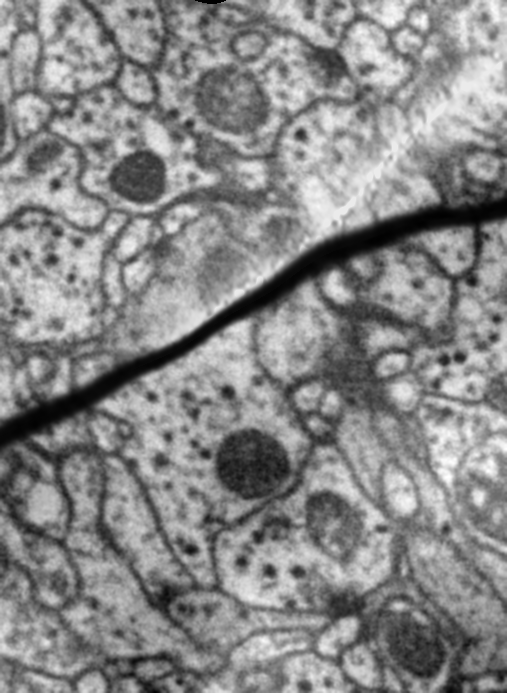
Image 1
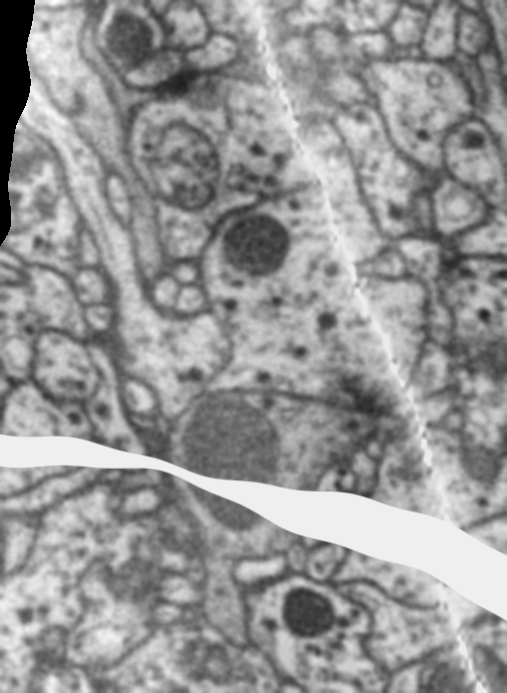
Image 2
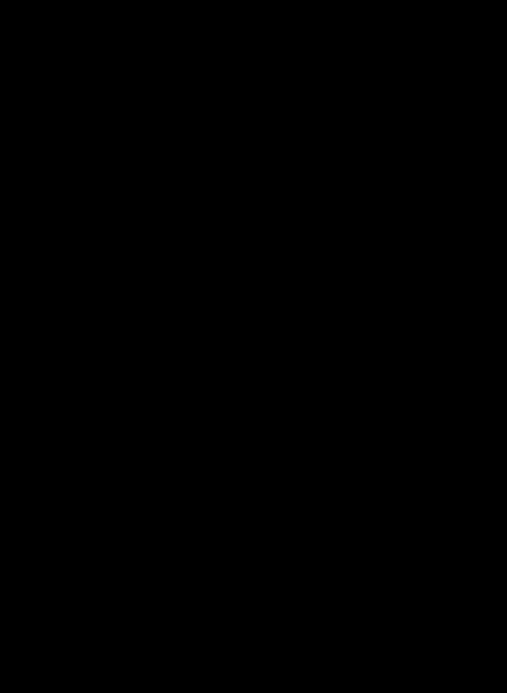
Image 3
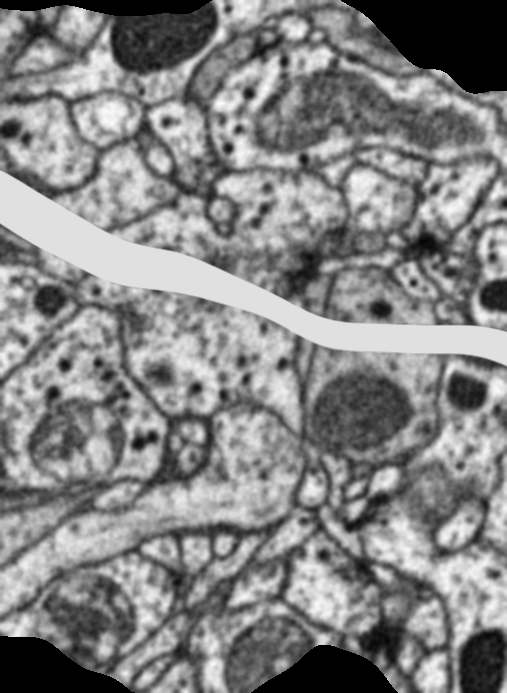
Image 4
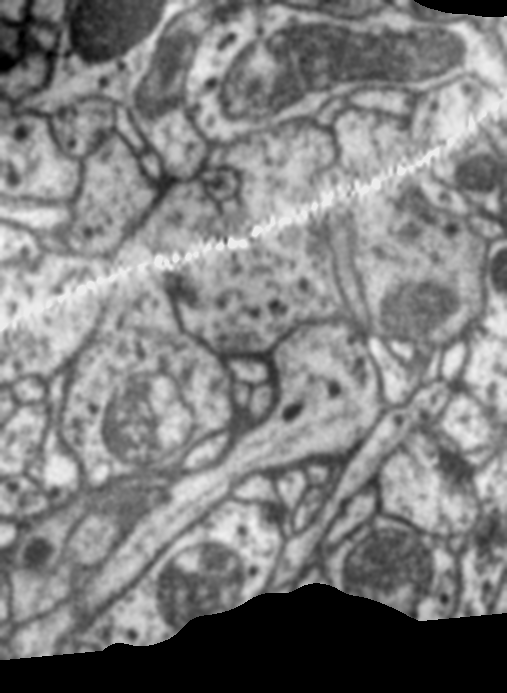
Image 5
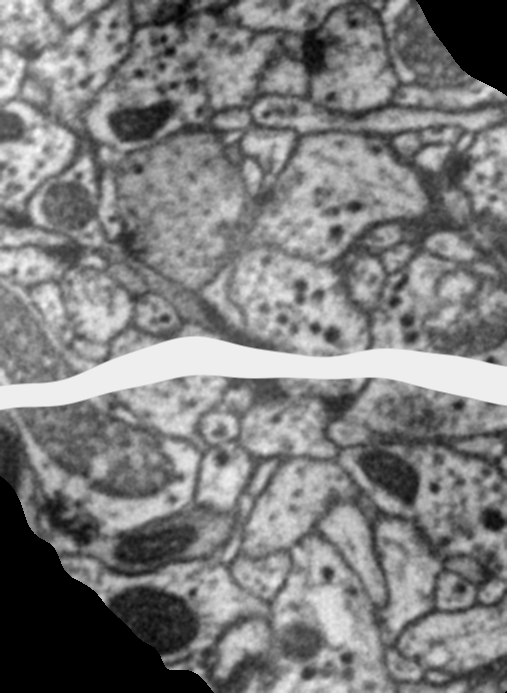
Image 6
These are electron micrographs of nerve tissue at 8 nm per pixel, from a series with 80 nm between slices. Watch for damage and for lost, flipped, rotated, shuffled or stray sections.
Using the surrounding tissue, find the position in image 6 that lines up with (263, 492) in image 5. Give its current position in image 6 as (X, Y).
(453, 179)

